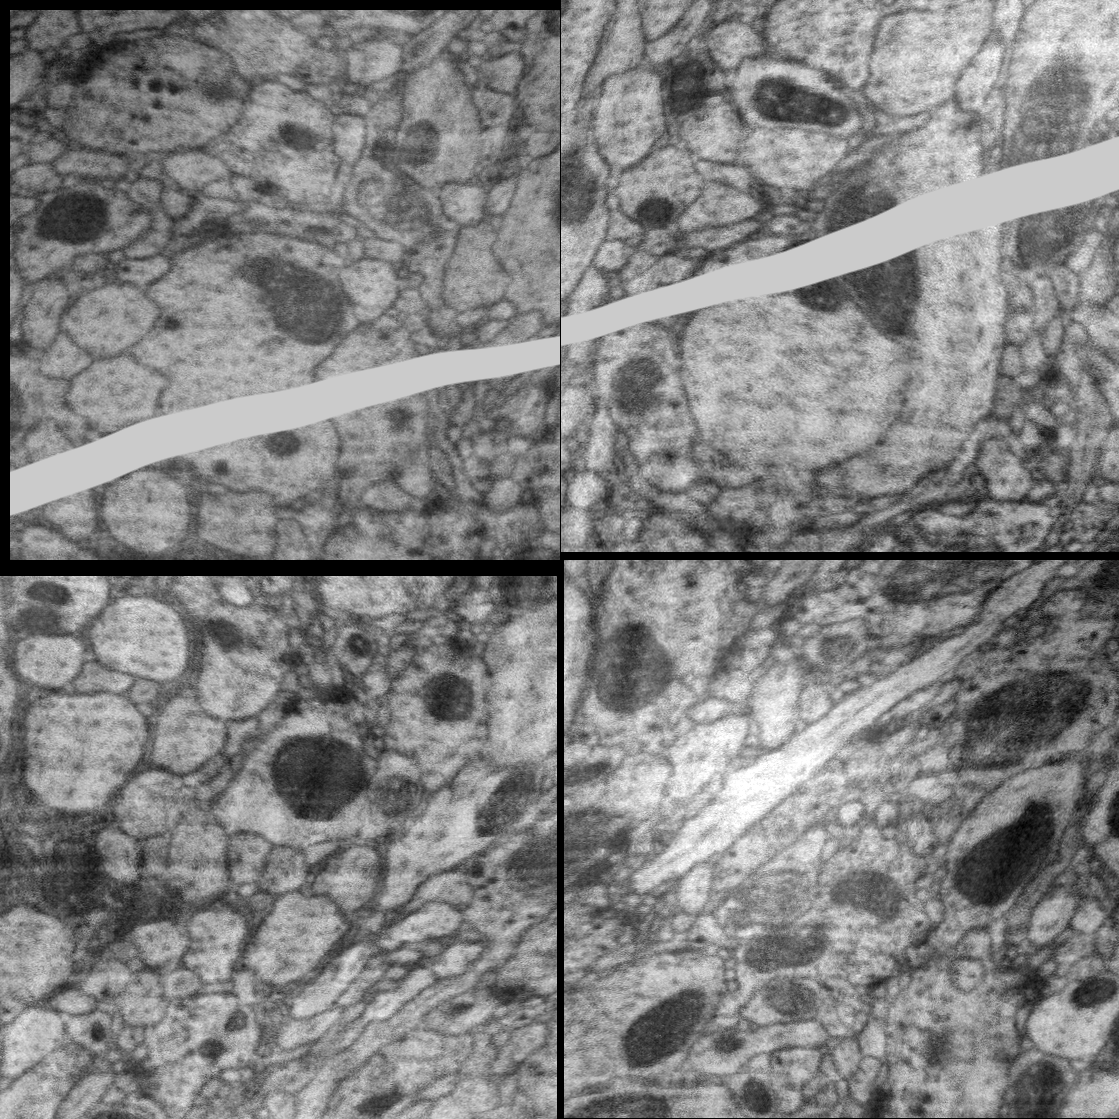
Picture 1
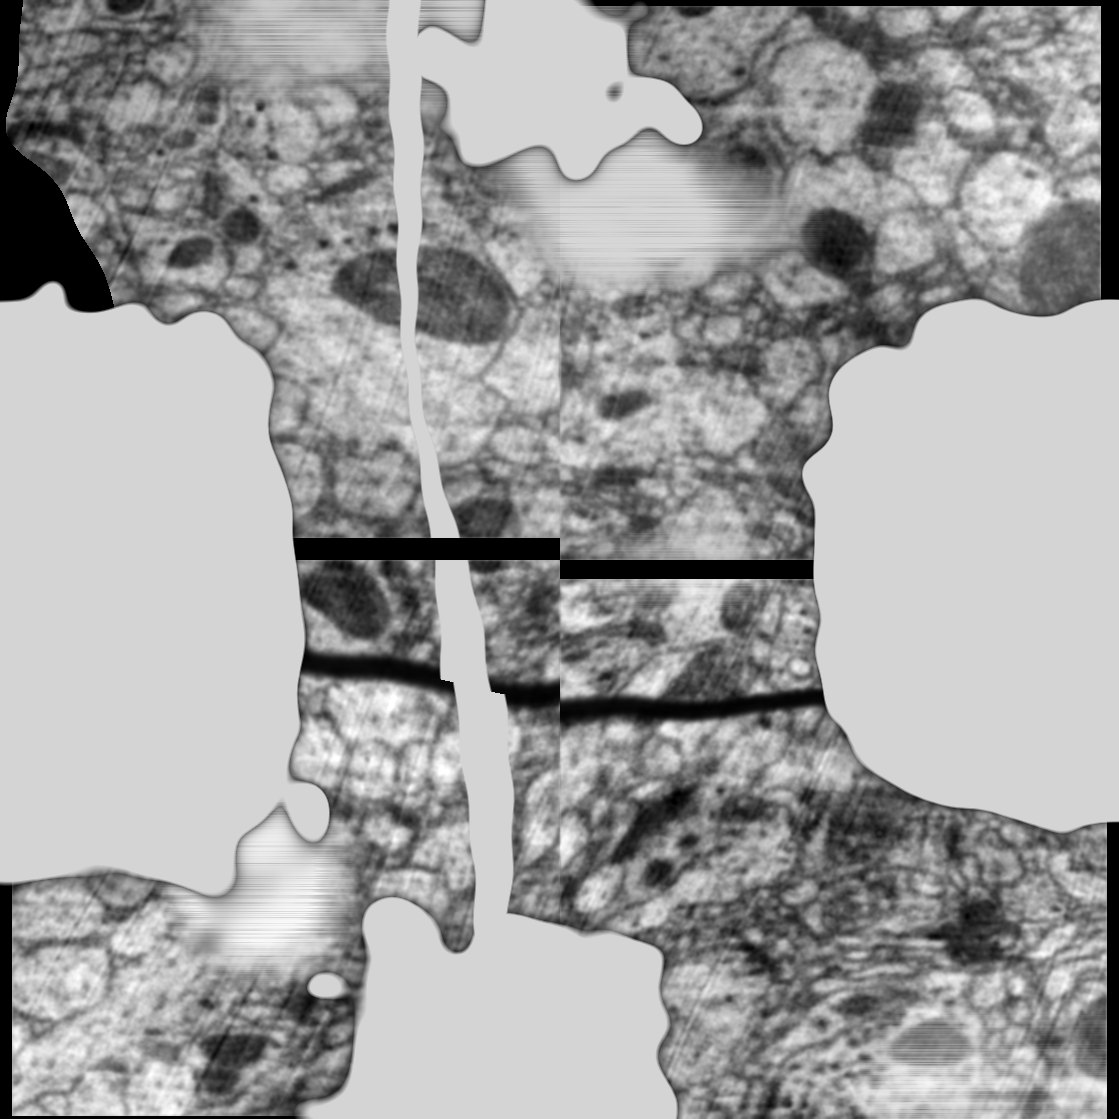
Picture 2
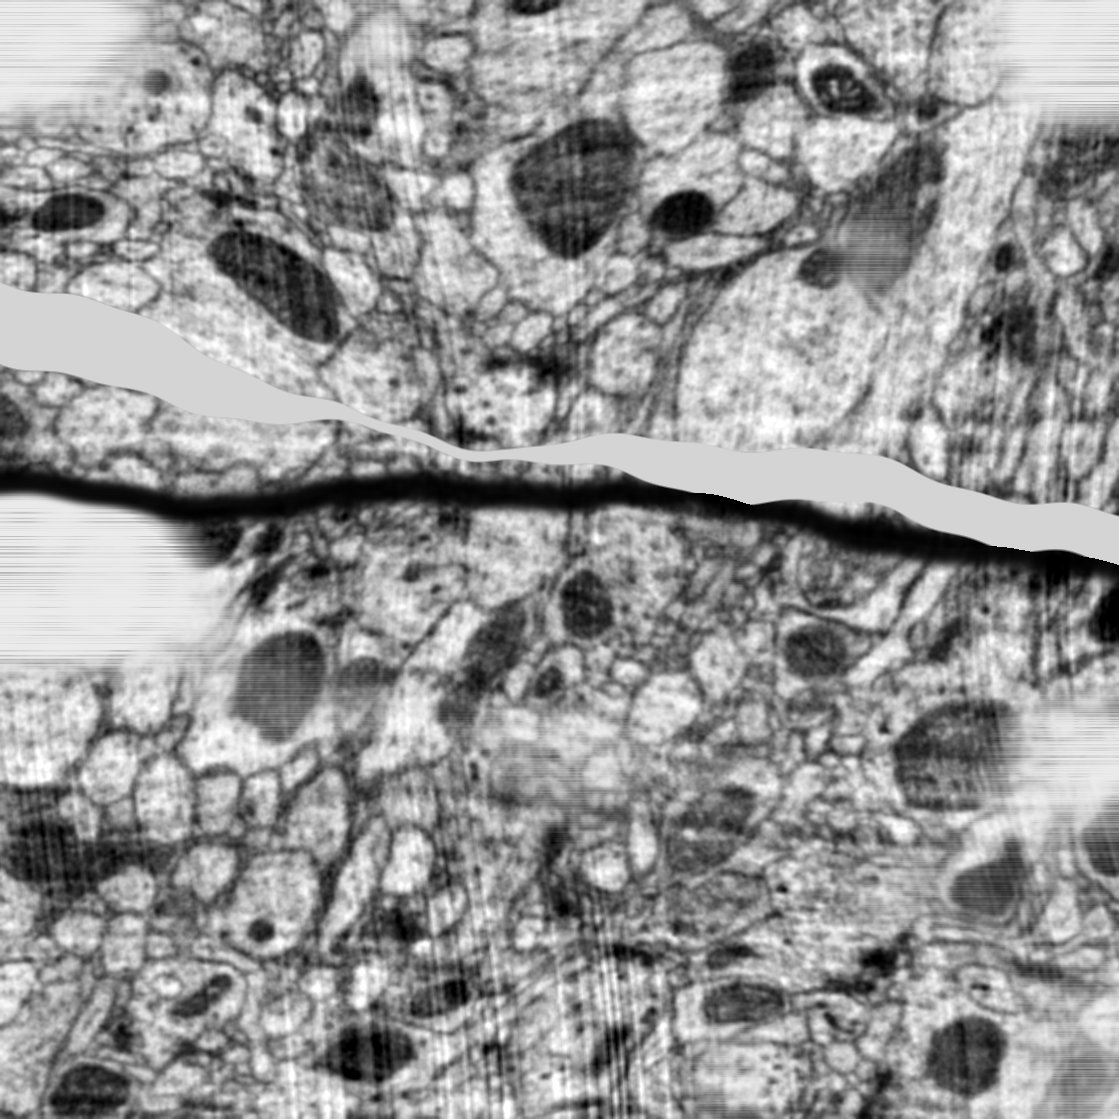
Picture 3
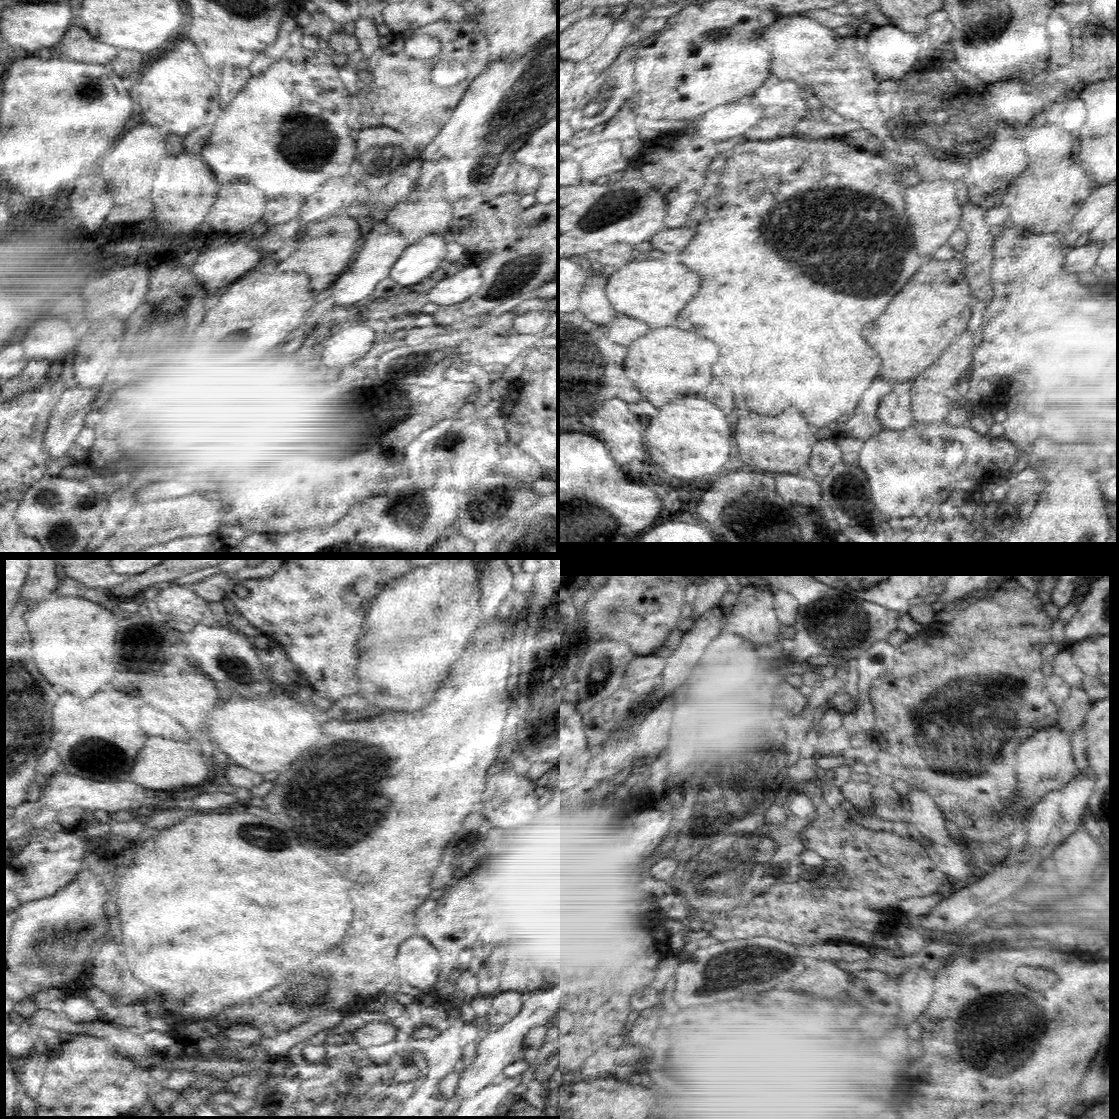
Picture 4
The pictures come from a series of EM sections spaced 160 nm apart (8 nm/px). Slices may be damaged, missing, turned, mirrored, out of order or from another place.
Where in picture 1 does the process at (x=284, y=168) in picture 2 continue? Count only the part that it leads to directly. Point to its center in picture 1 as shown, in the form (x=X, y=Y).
(x=191, y=171)

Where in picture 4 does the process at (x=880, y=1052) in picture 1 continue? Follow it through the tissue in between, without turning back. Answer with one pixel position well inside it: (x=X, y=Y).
(x=916, y=987)

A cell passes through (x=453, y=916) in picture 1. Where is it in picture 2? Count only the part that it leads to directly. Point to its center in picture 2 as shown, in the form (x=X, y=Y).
(x=567, y=837)

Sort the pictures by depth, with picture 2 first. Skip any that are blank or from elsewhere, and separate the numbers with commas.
2, 4, 3, 1

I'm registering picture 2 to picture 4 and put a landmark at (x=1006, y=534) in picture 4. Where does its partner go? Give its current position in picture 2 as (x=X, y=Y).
(x=659, y=603)

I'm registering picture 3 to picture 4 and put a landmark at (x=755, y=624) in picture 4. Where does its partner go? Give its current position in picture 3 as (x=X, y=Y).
(x=719, y=651)

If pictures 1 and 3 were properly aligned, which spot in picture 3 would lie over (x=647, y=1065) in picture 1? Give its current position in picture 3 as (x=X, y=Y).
(x=596, y=1085)

